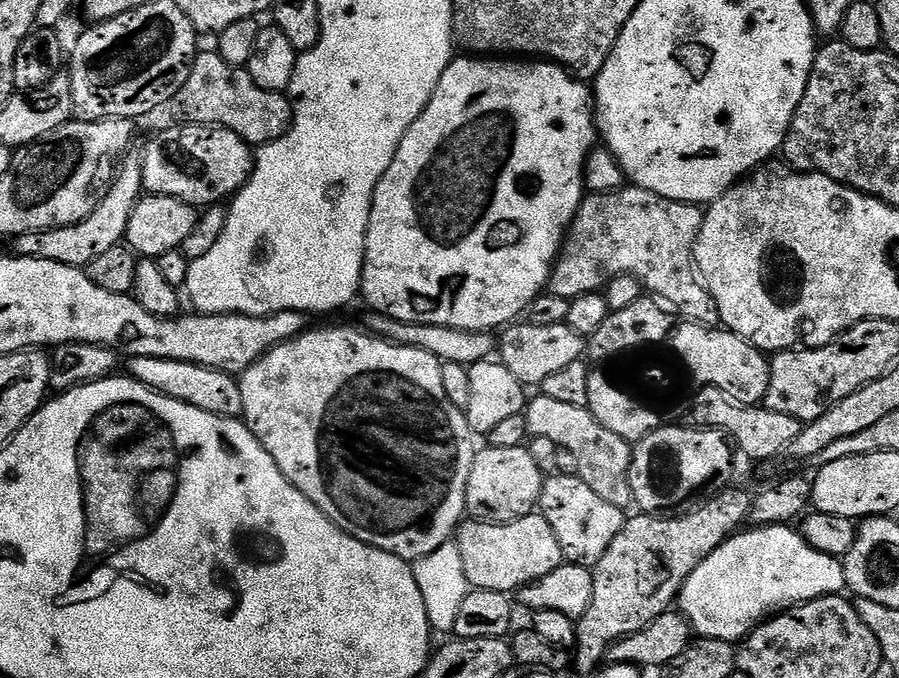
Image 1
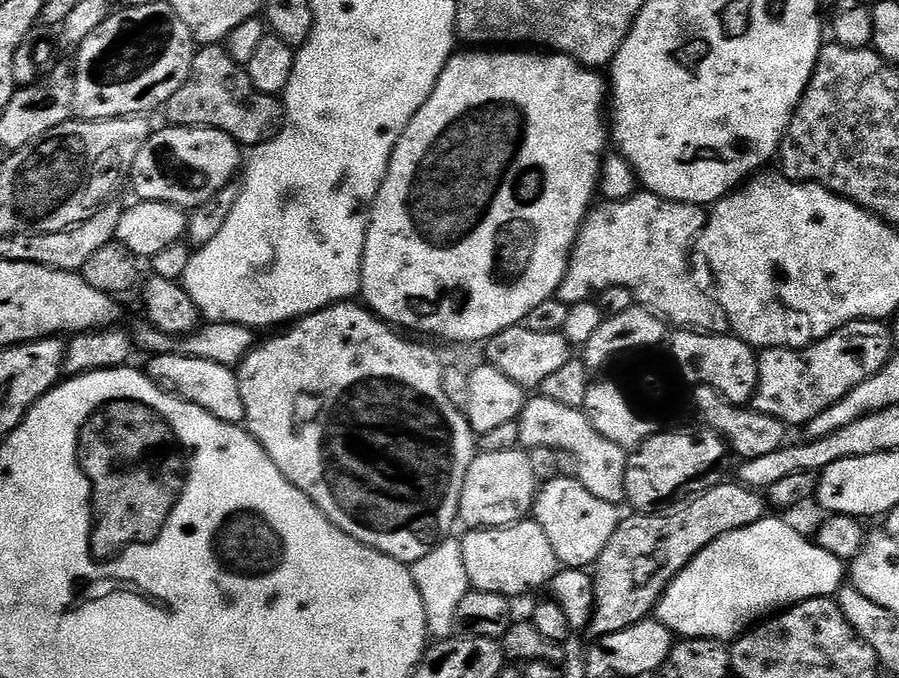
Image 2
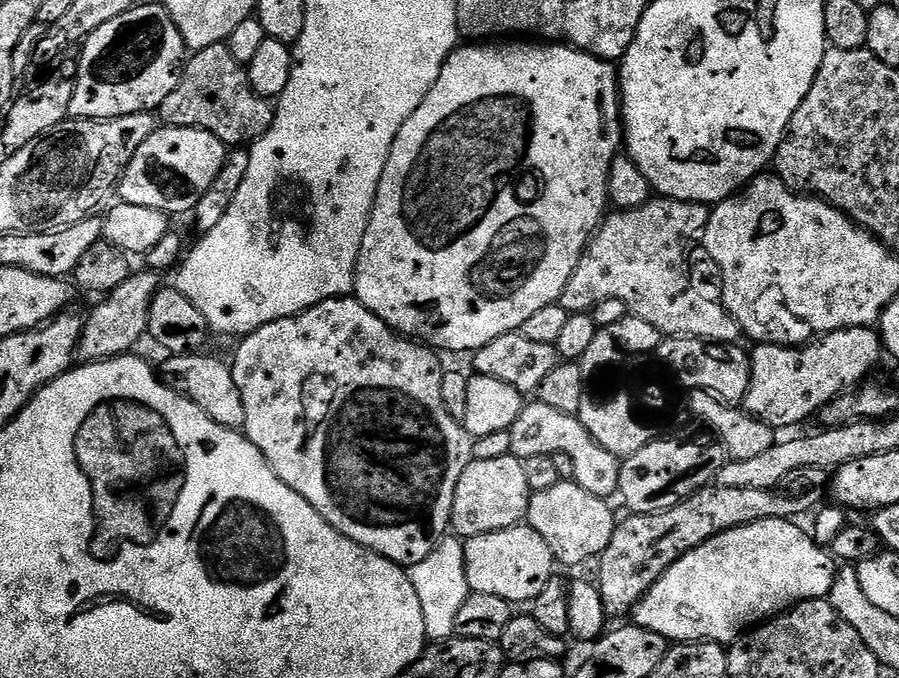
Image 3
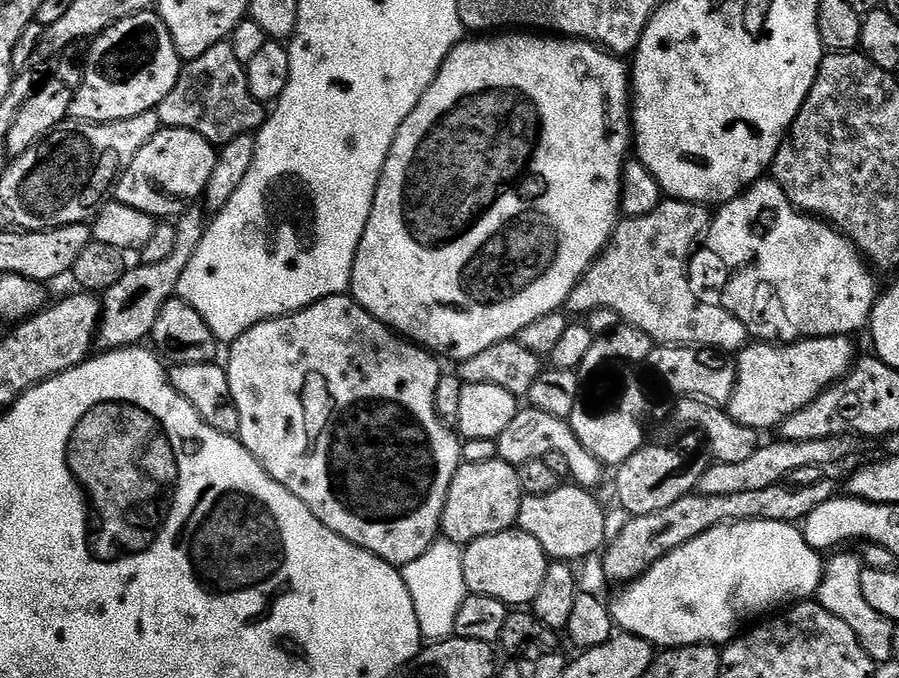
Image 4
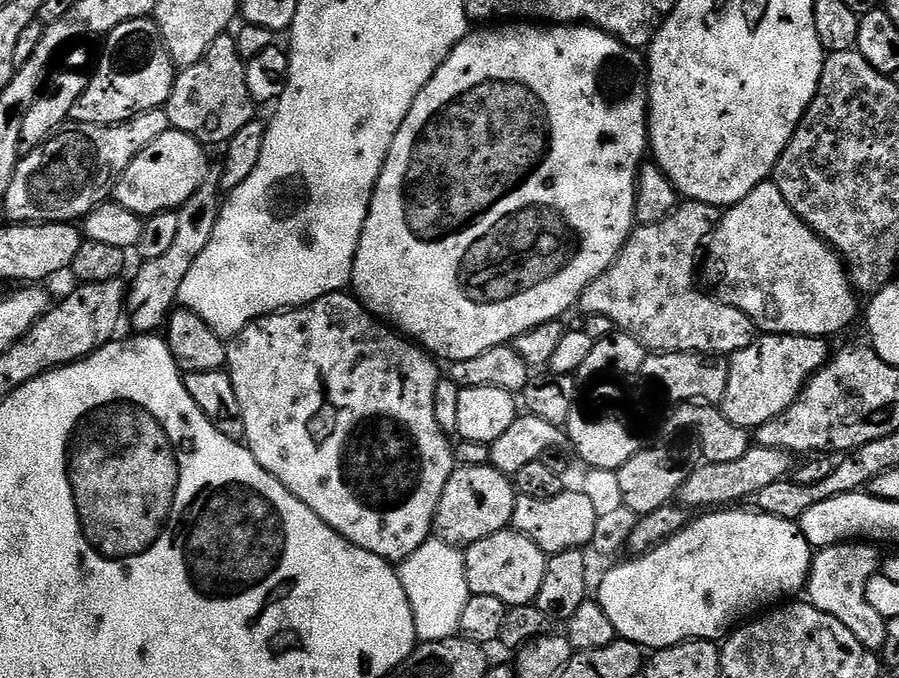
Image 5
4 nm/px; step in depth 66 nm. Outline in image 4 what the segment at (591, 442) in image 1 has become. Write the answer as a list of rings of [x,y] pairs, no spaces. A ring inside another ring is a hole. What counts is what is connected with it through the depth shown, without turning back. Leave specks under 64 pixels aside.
[[[531,406],[521,407],[517,411],[514,422],[510,422],[510,426],[506,426],[506,430],[502,430],[500,439],[496,441],[496,450],[499,459],[505,460],[507,464],[517,466],[522,462],[543,460],[544,456],[551,452],[563,454],[566,462],[570,462],[568,476],[579,487],[589,490],[597,489],[606,478],[604,475],[605,465],[601,464],[599,458],[580,441],[578,434],[574,434],[569,421],[556,418],[554,414],[546,414],[545,411]]]

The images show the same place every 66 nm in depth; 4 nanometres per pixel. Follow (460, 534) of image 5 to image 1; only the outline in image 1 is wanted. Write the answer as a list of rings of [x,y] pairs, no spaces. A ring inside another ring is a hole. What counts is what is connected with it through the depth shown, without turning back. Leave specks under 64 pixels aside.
[[[509,446],[503,450],[481,447],[470,466],[465,509],[473,517],[489,522],[507,522],[533,515],[540,503],[540,491],[545,479],[545,473],[534,466],[534,458],[530,458],[527,447]]]

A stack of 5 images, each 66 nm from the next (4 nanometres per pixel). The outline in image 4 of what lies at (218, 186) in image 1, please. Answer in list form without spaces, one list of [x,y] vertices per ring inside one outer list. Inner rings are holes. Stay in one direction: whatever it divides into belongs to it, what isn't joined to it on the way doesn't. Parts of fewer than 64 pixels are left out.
[[[161,127],[160,132],[154,134],[154,138],[150,138],[150,142],[138,150],[138,154],[134,154],[127,170],[120,173],[114,185],[114,199],[134,210],[142,210],[142,214],[157,218],[179,217],[185,208],[203,197],[206,182],[210,182],[210,174],[214,174],[216,153],[214,145],[194,130]]]

